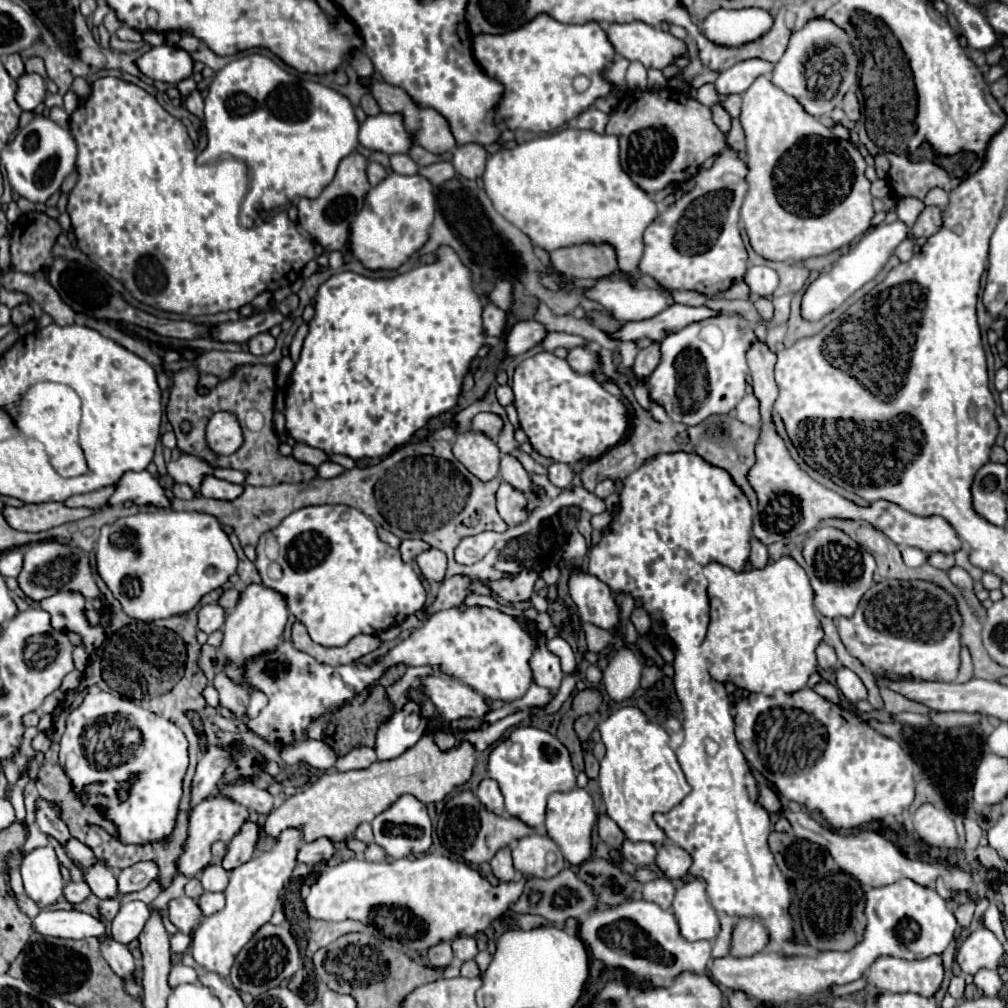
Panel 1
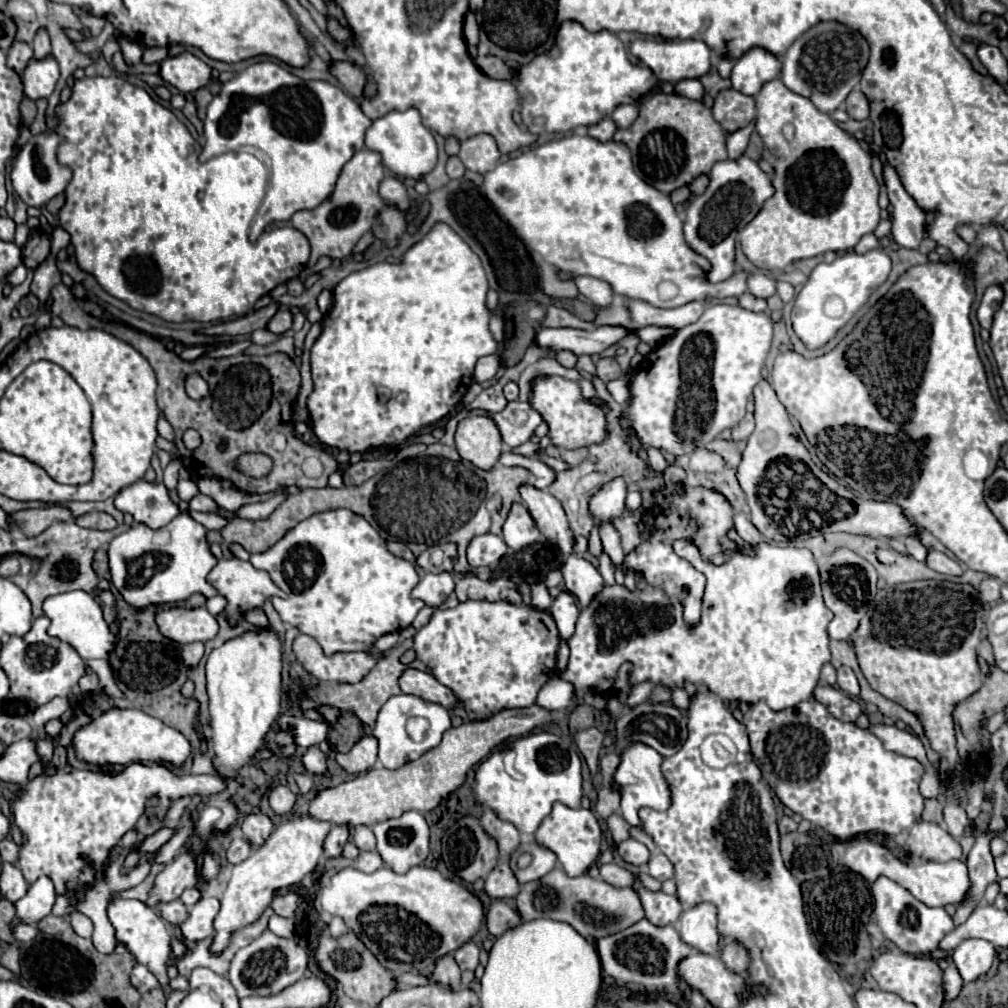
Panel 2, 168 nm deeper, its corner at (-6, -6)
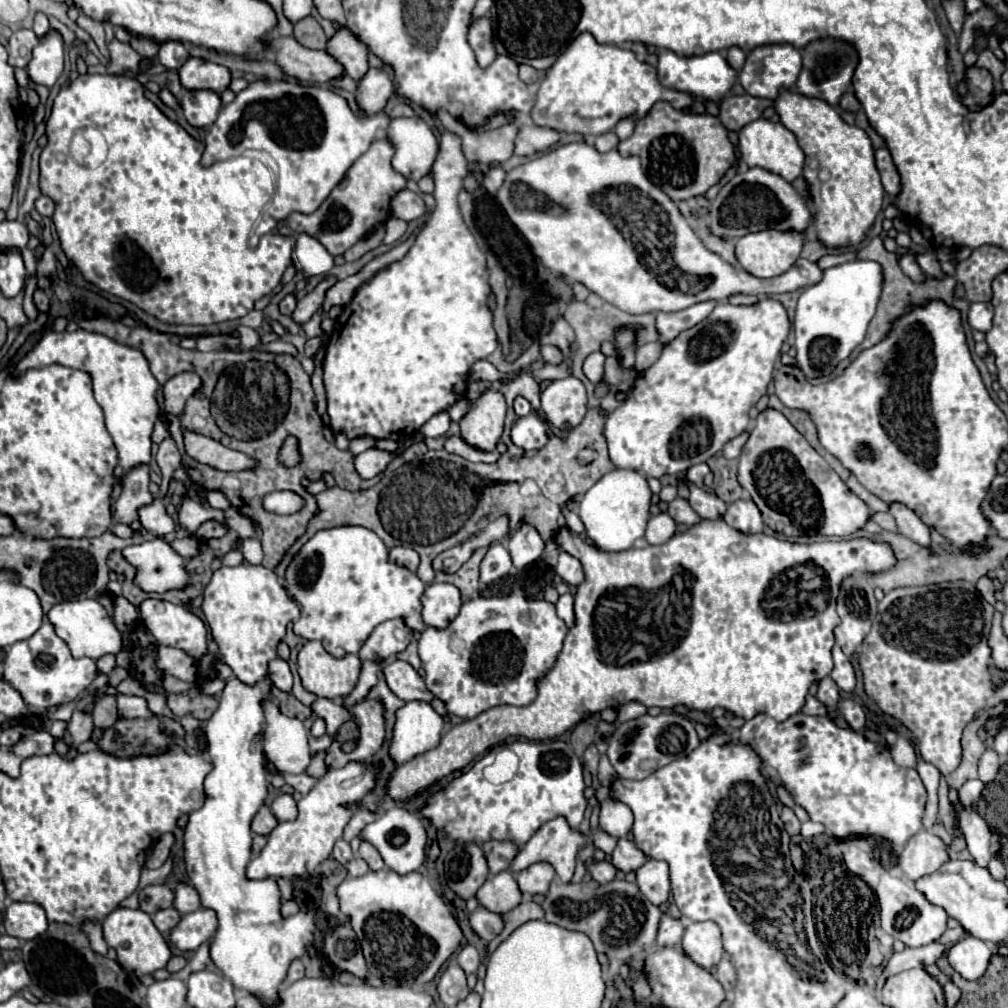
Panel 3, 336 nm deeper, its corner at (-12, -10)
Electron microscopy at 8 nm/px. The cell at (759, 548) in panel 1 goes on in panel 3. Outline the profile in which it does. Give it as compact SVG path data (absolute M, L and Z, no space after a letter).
M736 500L724 512L724 522L744 534L758 534L764 530L762 512L752 500Z

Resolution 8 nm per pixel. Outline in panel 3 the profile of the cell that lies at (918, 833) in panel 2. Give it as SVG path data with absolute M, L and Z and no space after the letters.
M920 830L910 838L904 852L898 856L898 866L902 868L906 880L918 880L920 876L936 872L948 860L948 848L944 842L932 832Z

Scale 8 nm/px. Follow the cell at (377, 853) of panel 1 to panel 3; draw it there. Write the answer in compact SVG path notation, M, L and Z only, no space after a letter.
M352 858L346 864L346 870L348 870L348 876L364 876L370 868L368 868L368 864L362 858Z

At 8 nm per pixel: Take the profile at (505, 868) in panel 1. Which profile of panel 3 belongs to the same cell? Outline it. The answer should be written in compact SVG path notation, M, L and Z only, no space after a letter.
M504 870L500 874L490 876L484 882L484 886L476 892L476 900L486 910L504 914L522 902L522 892L518 890L514 876L508 870Z

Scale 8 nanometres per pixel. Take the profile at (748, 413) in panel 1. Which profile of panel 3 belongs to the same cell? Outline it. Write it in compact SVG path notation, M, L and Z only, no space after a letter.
M744 432L744 434L740 434L740 436L736 436L732 442L728 442L726 446L724 446L724 450L722 450L722 456L724 458L738 458L740 456L740 450L742 450L742 446L746 444L746 440L748 440L748 432Z

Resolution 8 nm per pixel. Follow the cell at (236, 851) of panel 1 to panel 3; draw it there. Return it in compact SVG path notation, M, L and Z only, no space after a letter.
M262 806L262 808L258 810L258 814L254 816L254 820L252 820L252 830L254 830L256 834L268 836L268 834L276 828L276 824L278 824L278 820L274 818L270 806Z

